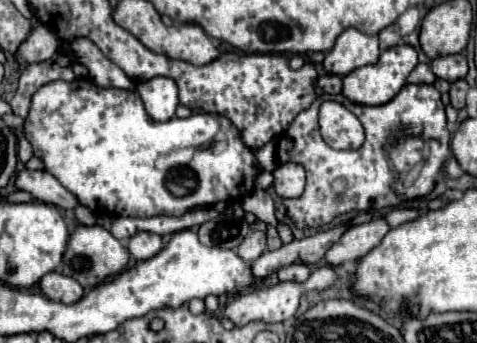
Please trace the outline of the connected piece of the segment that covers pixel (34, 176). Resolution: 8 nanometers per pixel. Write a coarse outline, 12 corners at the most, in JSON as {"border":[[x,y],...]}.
{"border":[[22,170],[16,188],[74,210],[80,202],[46,170]]}

